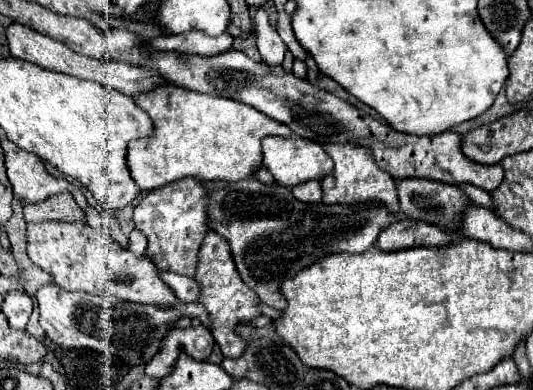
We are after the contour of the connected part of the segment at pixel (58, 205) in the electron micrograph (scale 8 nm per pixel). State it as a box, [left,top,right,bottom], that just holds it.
[25,193,83,223]

